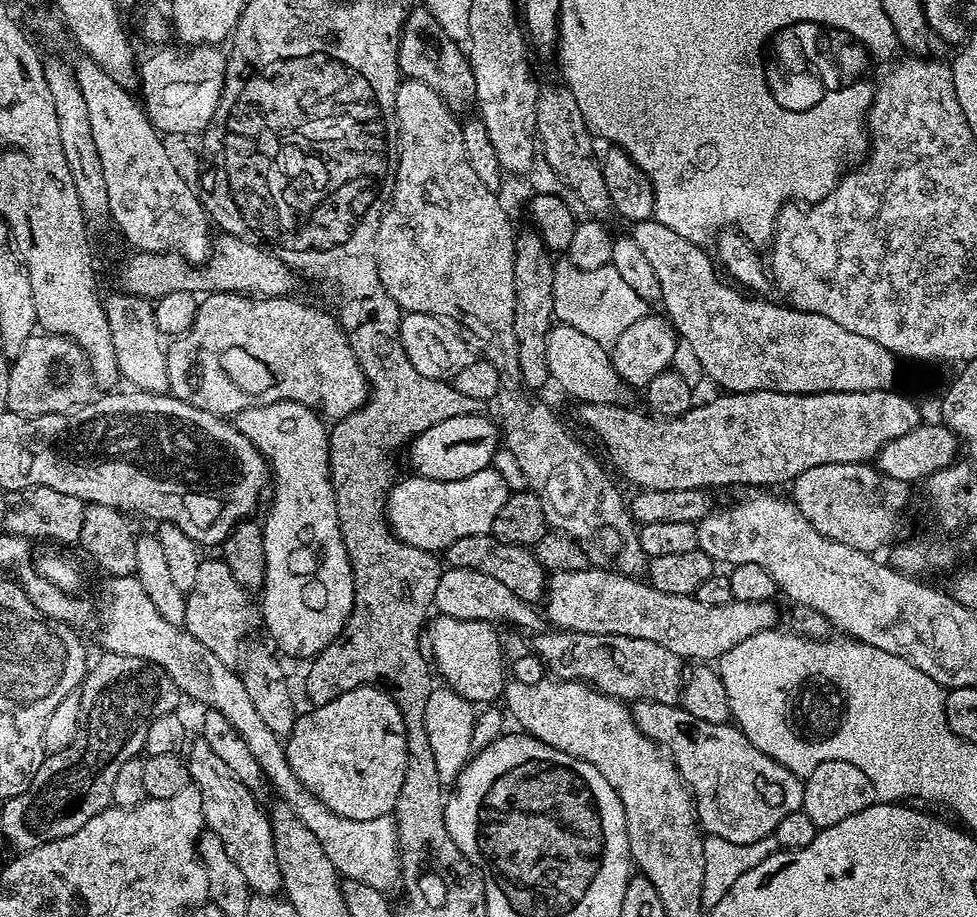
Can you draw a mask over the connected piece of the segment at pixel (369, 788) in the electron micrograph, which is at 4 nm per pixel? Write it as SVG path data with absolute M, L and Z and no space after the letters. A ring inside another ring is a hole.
M364 684L360 688L345 687L338 694L338 698L334 698L325 704L317 704L305 714L297 715L296 724L292 727L292 733L286 738L286 751L288 753L288 761L290 762L290 770L294 770L294 774L298 778L298 782L302 782L302 786L311 796L321 800L324 805L330 809L335 816L342 818L350 818L351 820L369 820L370 818L382 818L383 816L392 816L396 810L396 803L402 794L402 782L406 778L406 762L408 761L408 751L406 750L406 726L402 718L402 710L396 705L396 699L392 697L391 692L383 687L375 684Z

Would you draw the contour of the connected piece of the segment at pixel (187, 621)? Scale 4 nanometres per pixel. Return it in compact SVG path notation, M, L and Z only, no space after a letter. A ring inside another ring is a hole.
M223 558L216 560L201 559L198 576L193 588L186 593L186 610L184 611L183 627L210 654L218 657L218 662L229 666L241 663L244 639L252 628L252 612L254 616L254 600L251 600L249 589L238 586L234 582L234 574L230 574L230 566L226 566Z

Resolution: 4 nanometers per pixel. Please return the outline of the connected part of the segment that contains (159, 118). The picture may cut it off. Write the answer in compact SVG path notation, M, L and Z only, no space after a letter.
M201 44L199 46L188 46L181 50L179 47L176 48L164 48L168 46L162 46L158 52L154 53L150 58L145 61L142 60L139 65L139 75L140 75L140 98L142 101L142 106L148 116L148 120L151 122L157 131L167 135L174 134L176 138L181 138L186 134L190 134L191 132L203 133L204 129L207 128L209 122L212 120L212 115L216 113L216 107L218 106L218 102L220 101L221 96L224 94L224 73L226 71L226 56L219 47L210 45L210 44Z

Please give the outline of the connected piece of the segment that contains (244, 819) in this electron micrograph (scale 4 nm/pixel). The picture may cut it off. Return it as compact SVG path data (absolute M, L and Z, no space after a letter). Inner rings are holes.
M200 738L192 749L186 752L186 763L191 783L202 794L202 810L207 831L218 834L222 838L222 846L230 859L242 870L248 887L256 894L276 894L283 889L282 874L278 870L278 854L274 854L274 834L272 822L267 811L262 809L261 801L250 794L238 778L230 774L226 762L206 746Z

